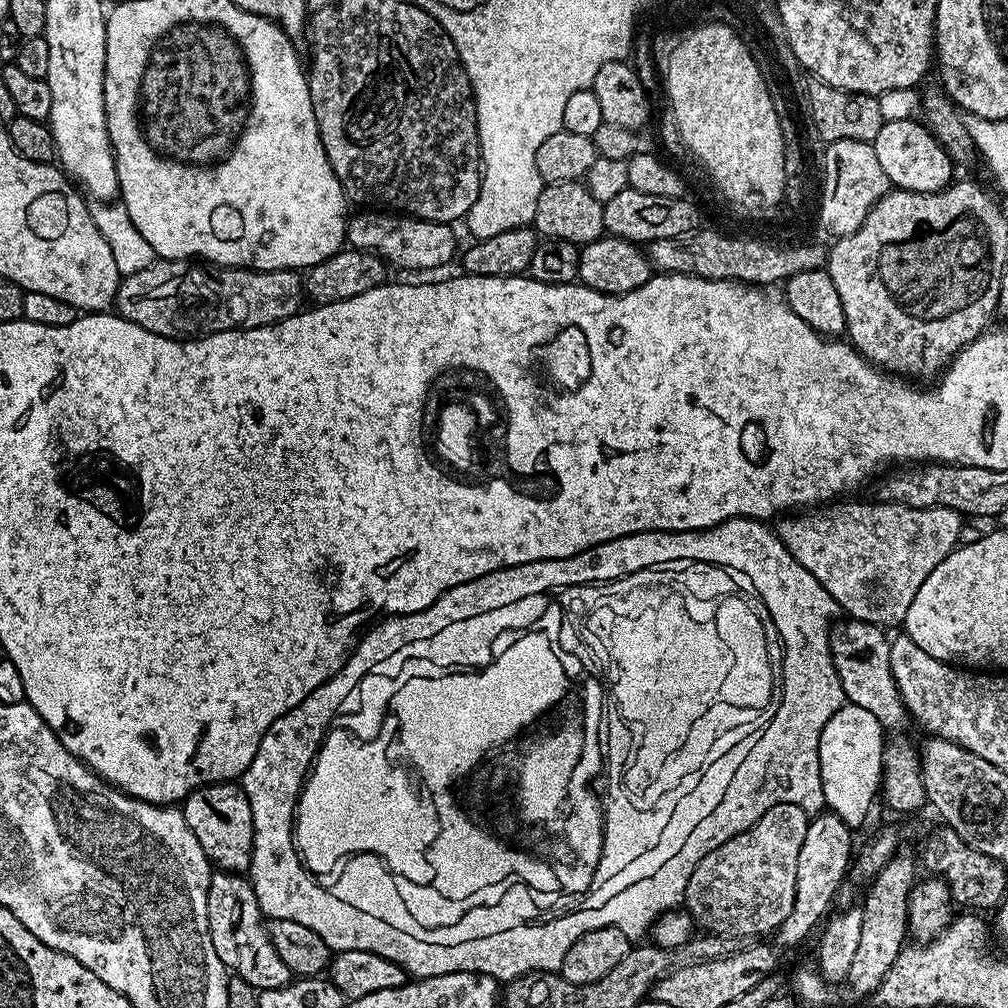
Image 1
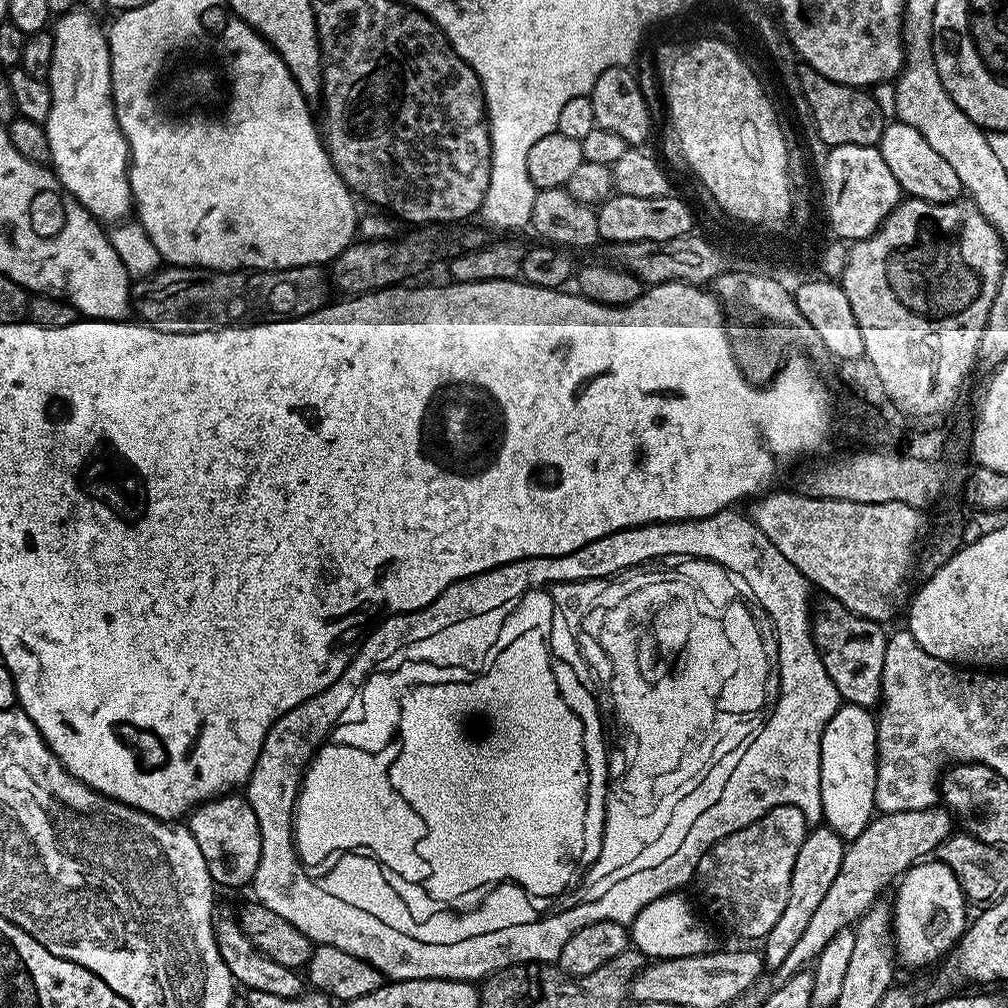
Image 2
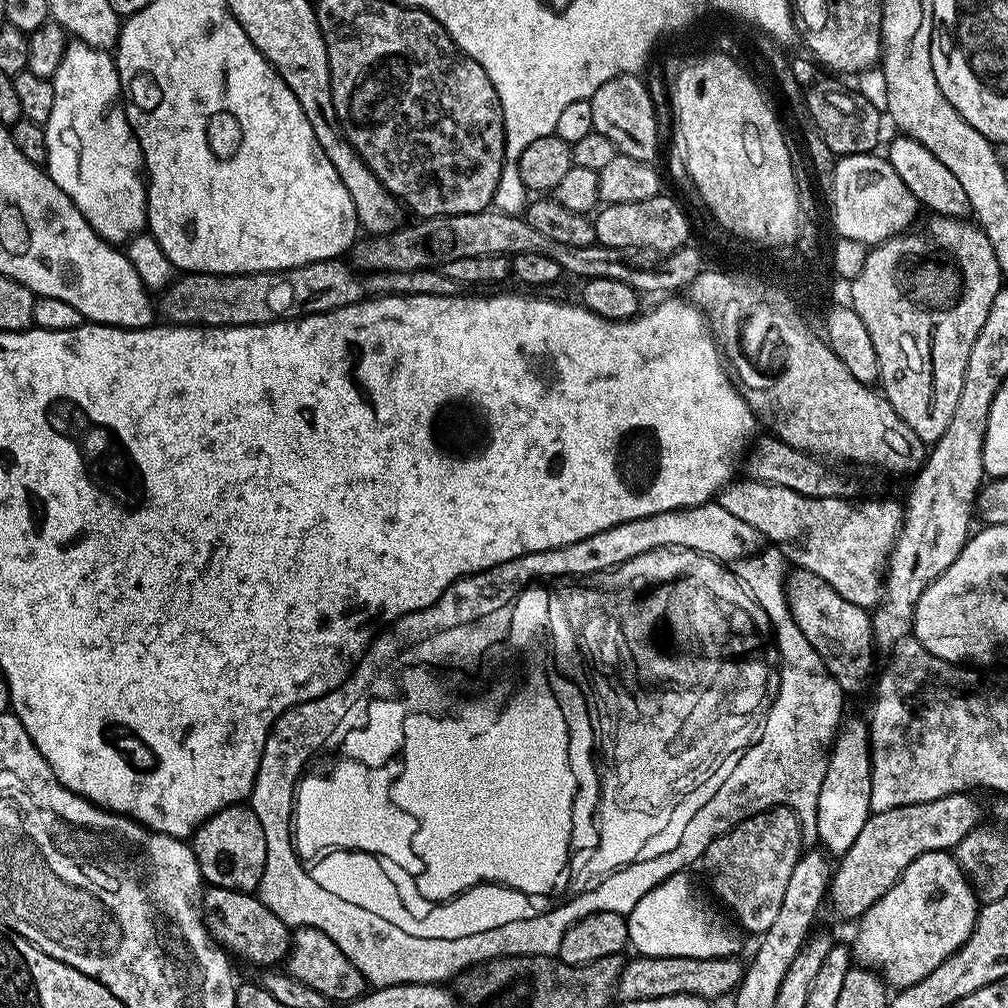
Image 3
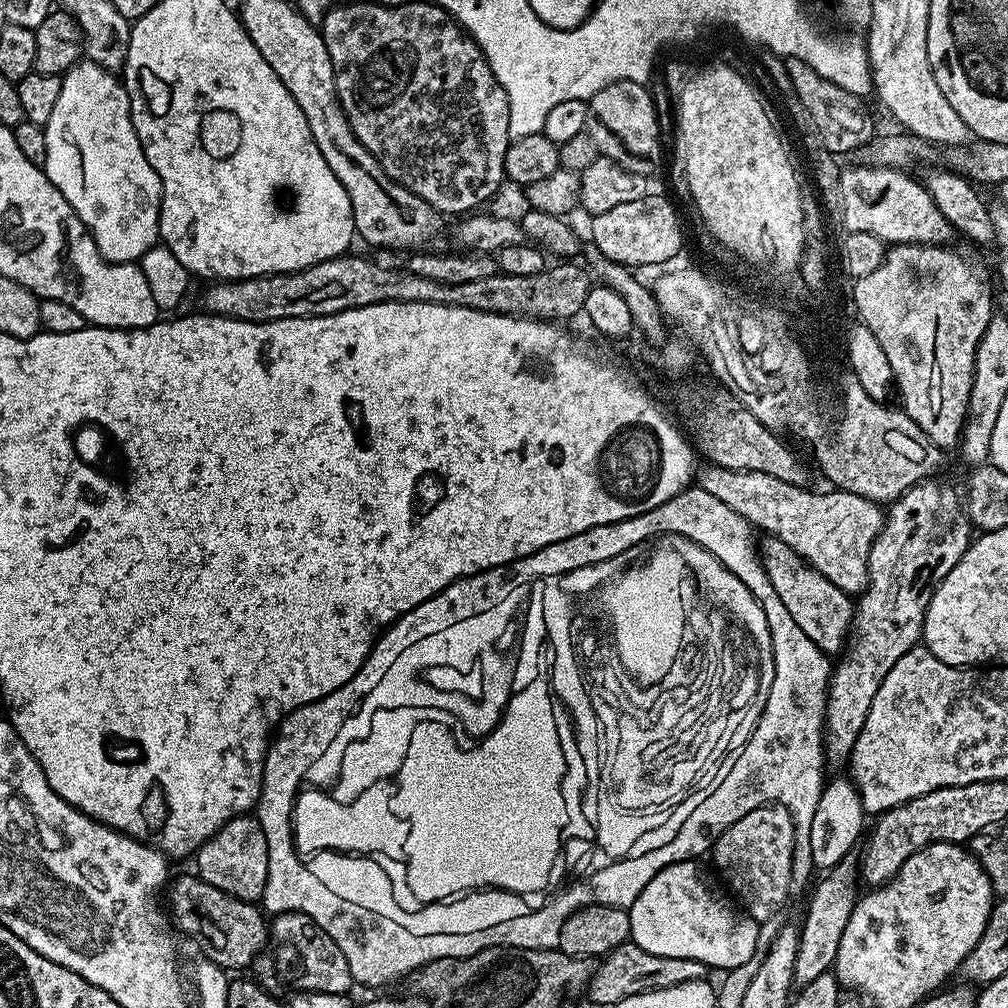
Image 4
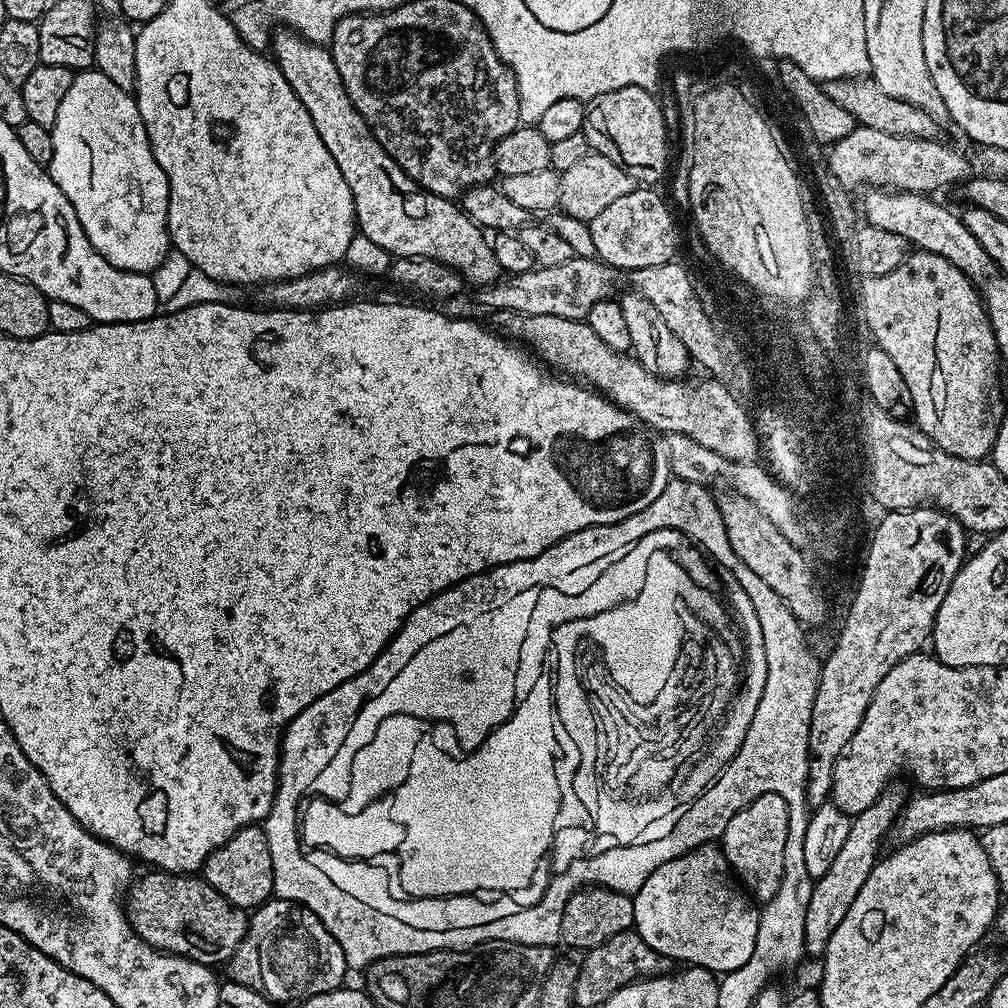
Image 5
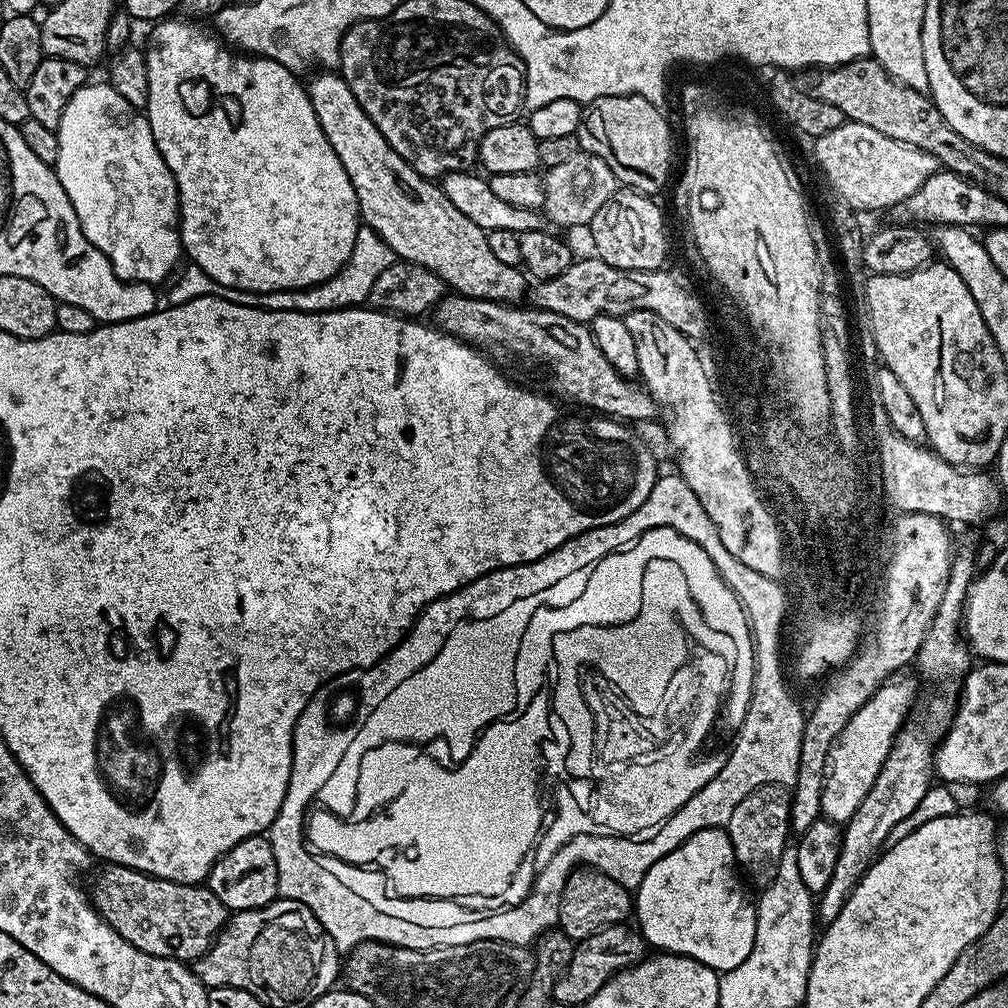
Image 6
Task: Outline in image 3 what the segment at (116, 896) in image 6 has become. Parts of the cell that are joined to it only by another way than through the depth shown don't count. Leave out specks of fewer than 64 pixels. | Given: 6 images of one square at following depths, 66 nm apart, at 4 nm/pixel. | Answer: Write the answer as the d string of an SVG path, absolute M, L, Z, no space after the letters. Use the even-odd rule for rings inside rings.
M209 887L202 896L202 915L212 939L237 961L249 960L252 964L276 966L272 964L278 963L279 960L281 963L292 946L289 925L285 924L282 918L278 918L274 910L265 906L259 895Z

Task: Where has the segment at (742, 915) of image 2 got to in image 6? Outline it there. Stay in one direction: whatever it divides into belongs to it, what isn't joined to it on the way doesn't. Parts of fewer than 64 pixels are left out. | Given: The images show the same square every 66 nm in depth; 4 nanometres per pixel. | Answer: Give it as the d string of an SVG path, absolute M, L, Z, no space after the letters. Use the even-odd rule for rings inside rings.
M767 784L742 798L738 806L734 806L734 814L730 814L726 825L726 831L730 842L734 846L737 865L749 881L753 880L757 884L757 889L763 890L770 886L776 873L778 864L782 859L783 850L790 844L790 806L792 798L789 789L783 784Z

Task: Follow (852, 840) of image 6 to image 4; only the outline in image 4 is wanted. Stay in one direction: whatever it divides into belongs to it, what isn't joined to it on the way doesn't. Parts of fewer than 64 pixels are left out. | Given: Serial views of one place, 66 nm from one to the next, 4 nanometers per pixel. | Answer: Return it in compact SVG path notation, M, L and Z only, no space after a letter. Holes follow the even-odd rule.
M850 854L842 858L833 868L827 869L820 881L815 881L811 889L812 897L808 900L808 909L804 912L804 921L799 921L800 941L798 942L798 958L794 962L795 983L803 986L814 982L818 974L833 971L838 954L838 942L842 942L842 930L846 930L846 922L850 922L850 914L858 899L858 860Z

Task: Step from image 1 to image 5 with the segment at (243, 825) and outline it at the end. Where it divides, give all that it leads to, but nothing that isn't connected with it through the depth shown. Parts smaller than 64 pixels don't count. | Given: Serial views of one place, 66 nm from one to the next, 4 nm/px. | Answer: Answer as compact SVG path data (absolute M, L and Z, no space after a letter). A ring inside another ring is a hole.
M263 827L239 828L218 850L209 854L202 869L203 879L208 881L218 894L222 894L231 904L245 910L255 910L273 895L274 866L270 858L270 842Z

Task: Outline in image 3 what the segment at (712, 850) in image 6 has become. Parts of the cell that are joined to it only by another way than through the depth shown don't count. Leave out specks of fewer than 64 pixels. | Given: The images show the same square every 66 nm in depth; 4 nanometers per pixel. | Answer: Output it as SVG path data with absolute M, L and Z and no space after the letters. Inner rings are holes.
M687 871L676 872L654 886L650 894L642 894L638 906L626 914L629 945L633 949L636 947L635 951L641 956L735 957L740 948L741 933L731 923L724 924L721 909L712 908L713 901L696 889L688 875Z

